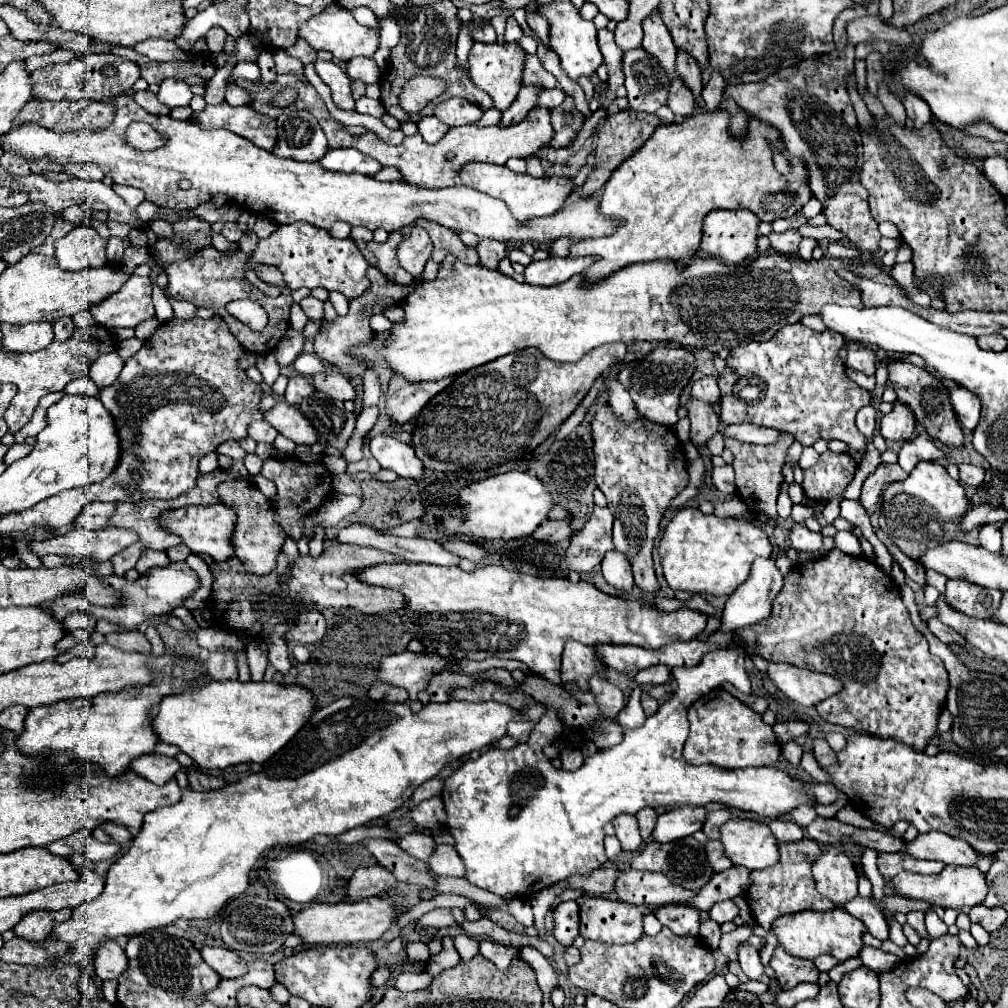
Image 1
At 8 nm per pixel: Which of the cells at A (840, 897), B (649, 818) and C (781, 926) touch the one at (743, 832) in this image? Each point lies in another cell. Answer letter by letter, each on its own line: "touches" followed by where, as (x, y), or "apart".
A: apart
B: apart
C: apart

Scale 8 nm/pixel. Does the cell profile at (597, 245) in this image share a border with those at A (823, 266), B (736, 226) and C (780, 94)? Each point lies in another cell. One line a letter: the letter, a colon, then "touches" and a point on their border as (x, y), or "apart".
A: touches (639, 262)
B: touches (725, 209)
C: touches (787, 150)

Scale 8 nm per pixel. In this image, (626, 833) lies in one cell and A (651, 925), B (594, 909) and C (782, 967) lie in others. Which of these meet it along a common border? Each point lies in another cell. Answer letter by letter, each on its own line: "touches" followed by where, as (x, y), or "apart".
A: apart
B: apart
C: apart

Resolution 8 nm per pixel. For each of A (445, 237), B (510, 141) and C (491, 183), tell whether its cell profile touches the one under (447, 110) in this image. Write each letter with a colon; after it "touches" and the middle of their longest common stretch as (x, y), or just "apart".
A: apart
B: touches (462, 124)
C: apart

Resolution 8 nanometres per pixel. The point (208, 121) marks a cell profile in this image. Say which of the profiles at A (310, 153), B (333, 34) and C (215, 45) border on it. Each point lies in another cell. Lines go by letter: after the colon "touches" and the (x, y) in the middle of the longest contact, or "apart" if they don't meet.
A: touches (277, 134)
B: apart
C: apart

